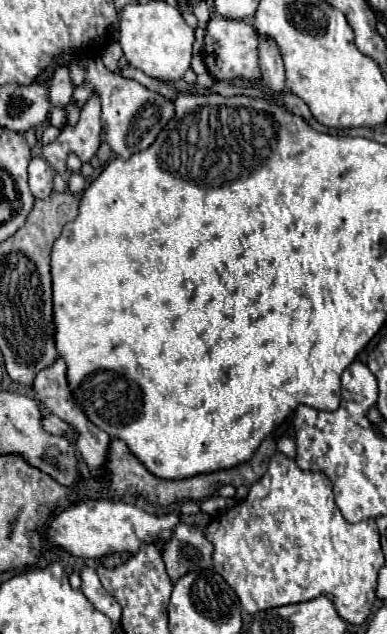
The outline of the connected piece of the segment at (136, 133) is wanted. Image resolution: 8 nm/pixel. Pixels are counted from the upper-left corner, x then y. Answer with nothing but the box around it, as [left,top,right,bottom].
[74,55,174,159]

